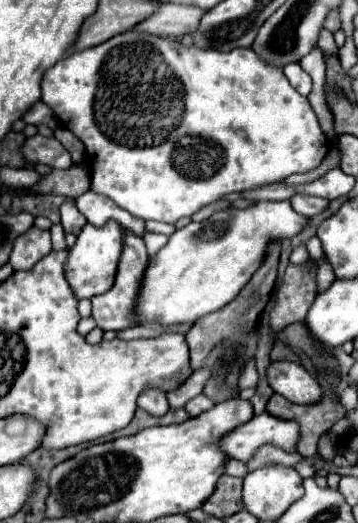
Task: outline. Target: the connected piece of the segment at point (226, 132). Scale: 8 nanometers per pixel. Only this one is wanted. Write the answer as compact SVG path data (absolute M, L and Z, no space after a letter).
M123 32L113 36L111 40L87 48L81 52L73 52L67 58L59 60L55 66L51 66L41 82L41 102L45 102L57 118L63 120L63 126L69 128L85 146L85 158L91 172L91 188L99 194L109 196L119 208L131 212L137 218L143 220L157 220L157 222L169 222L175 224L183 216L191 216L199 208L217 202L221 196L231 192L243 192L249 188L257 188L261 184L269 182L281 182L291 174L305 174L309 170L315 170L323 158L327 156L329 142L325 132L321 130L315 112L311 110L307 98L303 98L285 78L283 70L277 66L271 66L257 58L257 54L251 48L237 48L231 52L217 52L217 50L199 50L195 46L185 48L181 42L159 38L153 34L143 32Z

